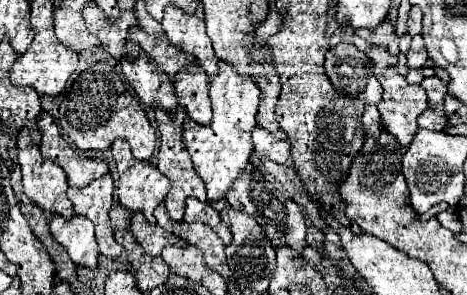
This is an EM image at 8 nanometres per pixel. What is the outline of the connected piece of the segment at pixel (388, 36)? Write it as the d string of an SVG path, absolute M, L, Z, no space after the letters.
M382 22L374 30L370 31L368 29L355 30L355 34L359 36L361 32L374 32L376 33L374 38L376 45L383 45L392 55L398 55L400 53L398 36L395 33L395 27L390 24L390 22Z

